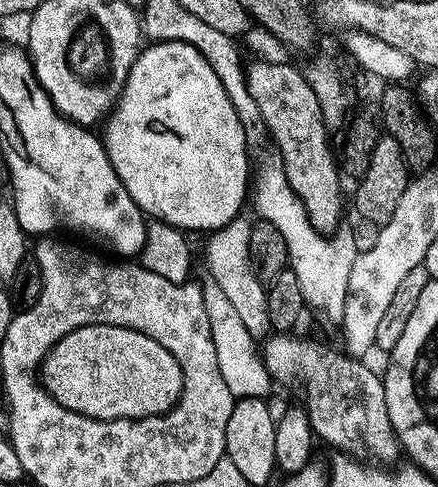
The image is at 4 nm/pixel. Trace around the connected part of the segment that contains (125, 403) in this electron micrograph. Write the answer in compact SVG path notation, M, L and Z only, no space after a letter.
M87 325L67 337L63 337L63 341L55 344L53 352L45 358L39 375L43 380L45 390L49 392L56 402L57 399L61 402L58 404L64 410L74 411L76 415L86 415L89 419L99 419L102 423L114 423L117 419L155 419L167 415L181 402L181 394L185 392L185 378L183 377L183 369L179 365L179 361L175 361L175 357L171 353L167 353L167 349L163 349L163 345L159 345L159 341L151 341L151 337L147 337L135 329L116 327L115 325Z

